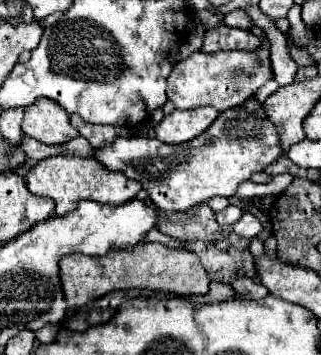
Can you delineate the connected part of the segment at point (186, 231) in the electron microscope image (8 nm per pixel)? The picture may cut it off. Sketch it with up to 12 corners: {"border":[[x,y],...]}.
{"border":[[199,206],[161,212],[159,230],[181,242],[213,242],[219,232],[215,214]]}

